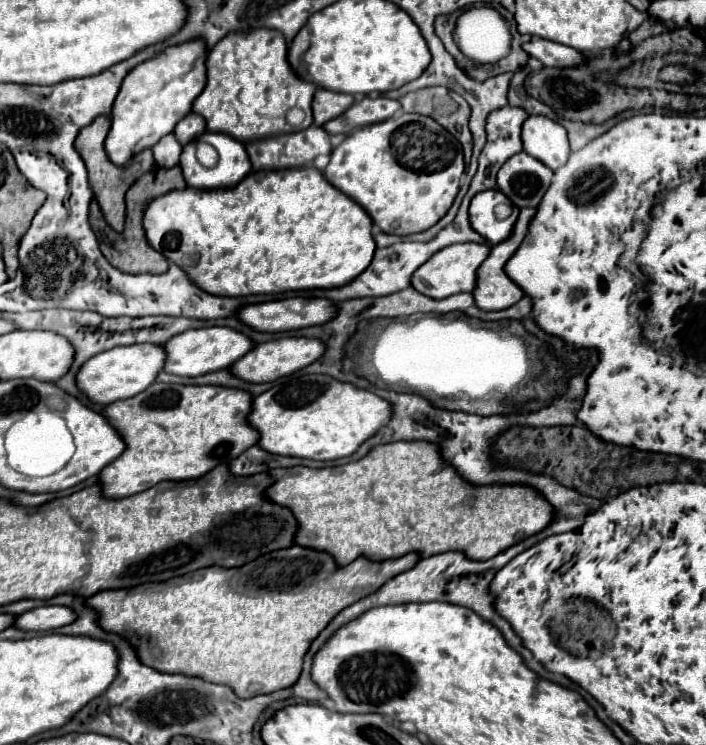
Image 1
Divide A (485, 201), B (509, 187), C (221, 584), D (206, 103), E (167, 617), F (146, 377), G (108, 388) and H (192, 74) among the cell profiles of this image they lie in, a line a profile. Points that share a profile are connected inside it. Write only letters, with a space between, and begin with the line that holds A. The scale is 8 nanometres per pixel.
A
B
C E
D
F G
H

